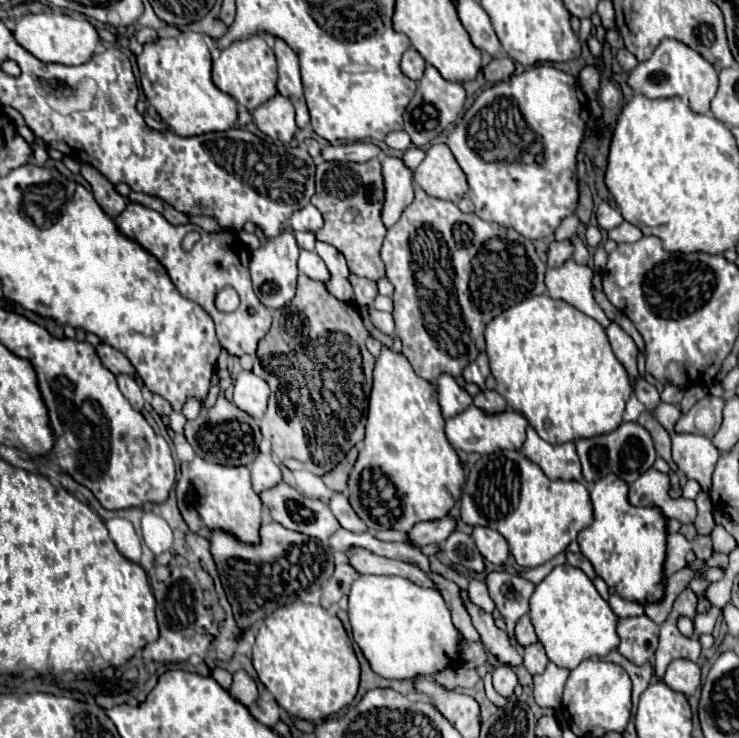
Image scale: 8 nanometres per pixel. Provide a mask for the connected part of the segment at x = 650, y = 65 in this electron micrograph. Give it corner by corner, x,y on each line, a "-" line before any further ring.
662,40
662,44
654,50
654,54
640,62
634,70
628,72
628,86
634,92
640,92
648,98
674,98
688,96
690,108
696,114
706,114
710,110
710,102
718,90
716,70
708,60
704,60
698,52
688,48
678,40

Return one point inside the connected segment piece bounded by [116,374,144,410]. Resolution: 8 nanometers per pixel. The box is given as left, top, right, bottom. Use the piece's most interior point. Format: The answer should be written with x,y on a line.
128,387

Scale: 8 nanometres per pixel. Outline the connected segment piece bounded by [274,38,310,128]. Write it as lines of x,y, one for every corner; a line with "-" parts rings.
274,38
274,54
278,60
278,92
292,100
296,108
296,124
298,128
304,128
310,116
304,102
304,94
302,94
298,56
282,38

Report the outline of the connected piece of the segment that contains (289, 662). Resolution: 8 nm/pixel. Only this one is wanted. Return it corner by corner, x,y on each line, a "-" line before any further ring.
294,602
290,606
282,606
276,612
272,612
258,628
252,658
260,682
268,688
268,692
292,718
302,718
310,722
322,720
330,714
336,714
344,706
352,704
356,696
360,682
360,664
352,650
350,638
338,616
328,614
320,606

